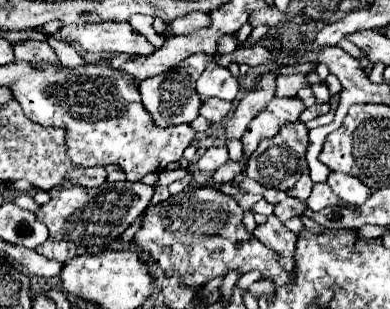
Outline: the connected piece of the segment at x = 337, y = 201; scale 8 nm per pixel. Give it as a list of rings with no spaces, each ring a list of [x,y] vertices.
[[[316,183],[316,185],[312,187],[310,197],[306,199],[306,207],[308,207],[308,209],[312,209],[312,211],[320,211],[320,209],[330,207],[330,205],[348,207],[348,209],[352,207],[352,205],[346,205],[340,197],[336,197],[336,195],[332,193],[332,189],[330,189],[326,183]]]

